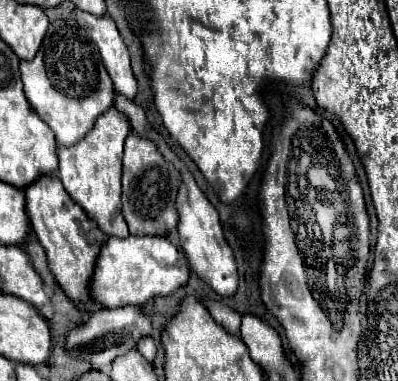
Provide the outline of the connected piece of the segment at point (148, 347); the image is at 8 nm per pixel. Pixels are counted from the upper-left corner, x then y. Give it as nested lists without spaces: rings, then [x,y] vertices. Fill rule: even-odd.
[[[143,338],[143,340],[139,342],[139,348],[137,348],[137,350],[143,354],[143,358],[145,358],[147,362],[153,362],[153,360],[155,360],[155,354],[157,354],[157,346],[155,346],[153,338]]]

